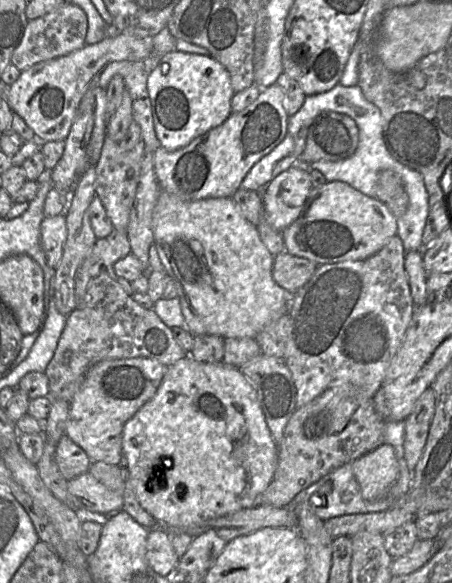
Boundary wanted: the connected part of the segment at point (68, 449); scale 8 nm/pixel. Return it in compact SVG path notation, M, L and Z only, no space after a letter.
M63 435L56 445L56 462L67 481L88 472L92 464L86 452L67 435Z

